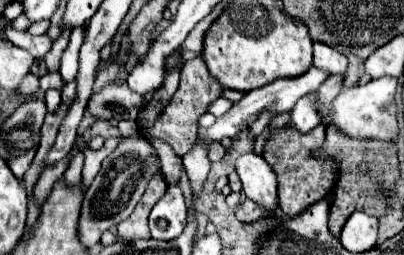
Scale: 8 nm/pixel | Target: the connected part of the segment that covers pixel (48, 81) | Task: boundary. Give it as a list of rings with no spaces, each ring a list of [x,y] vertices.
[[[48,72],[42,78],[40,78],[40,88],[46,92],[50,88],[55,88],[62,92],[62,86],[64,86],[64,80],[59,72]]]

